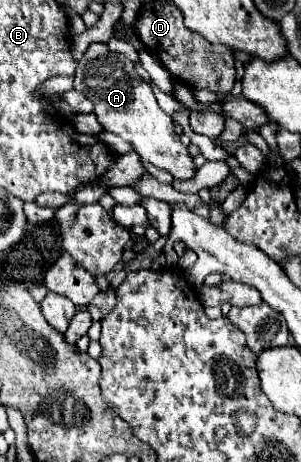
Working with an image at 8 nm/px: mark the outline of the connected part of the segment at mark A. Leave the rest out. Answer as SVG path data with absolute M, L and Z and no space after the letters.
M93 42L75 72L75 90L93 98L93 114L99 118L103 128L129 140L143 162L163 168L181 180L195 176L193 160L175 134L171 116L159 108L151 86L137 74L135 64L127 56L111 52L103 42Z

